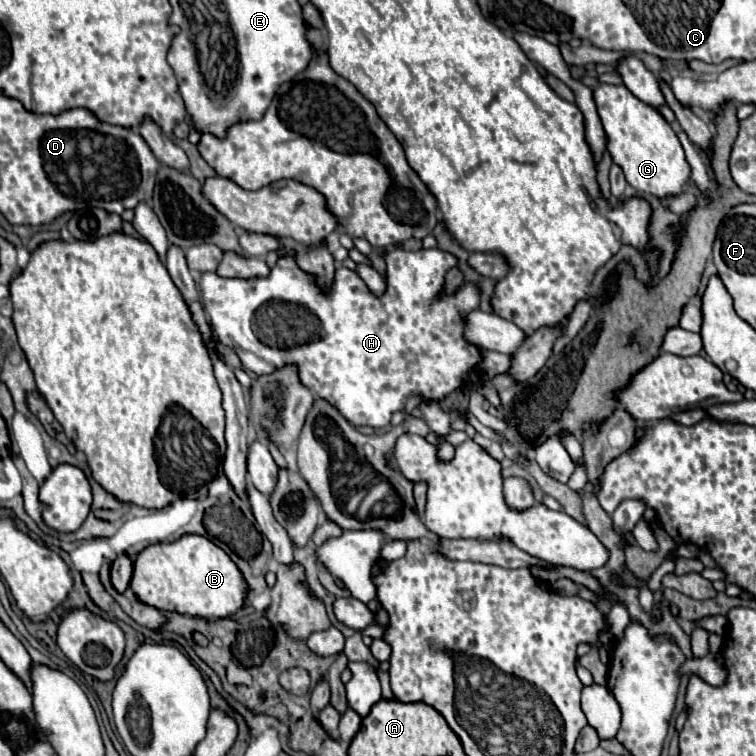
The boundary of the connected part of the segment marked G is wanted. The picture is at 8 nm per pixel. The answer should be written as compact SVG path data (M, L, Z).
M599 84L593 90L593 100L603 130L607 134L607 152L611 154L613 164L621 166L625 180L635 190L661 198L669 194L679 194L693 184L691 170L685 160L679 138L657 108L643 104L623 84Z

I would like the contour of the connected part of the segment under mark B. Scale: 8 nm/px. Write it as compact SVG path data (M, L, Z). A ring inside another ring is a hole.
M185 534L179 540L169 542L169 544L147 546L135 560L131 590L135 592L135 596L141 602L155 606L163 612L177 610L181 614L191 614L191 616L201 616L201 618L231 616L239 608L243 608L243 604L247 600L247 582L243 580L243 574L239 572L237 564L229 558L227 552L223 552L217 544L213 544L209 538L205 538L201 534Z

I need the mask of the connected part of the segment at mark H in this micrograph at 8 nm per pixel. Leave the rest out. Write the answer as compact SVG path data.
M393 248L385 252L385 264L387 288L383 296L375 296L355 270L343 266L335 270L335 284L331 284L327 292L319 292L315 280L311 280L291 256L279 256L269 276L257 276L255 280L221 278L215 272L205 272L199 278L199 288L213 330L223 344L237 352L249 372L265 376L291 364L297 368L301 384L311 388L317 398L335 404L351 424L379 430L389 426L391 414L401 410L411 396L443 400L459 388L479 384L479 366L483 362L483 350L475 348L475 344L467 344L467 340L463 340L463 328L459 328L459 312L467 316L467 312L479 308L481 288L473 282L465 282L451 294L445 292L445 274L457 266L457 258L439 248L417 252Z

